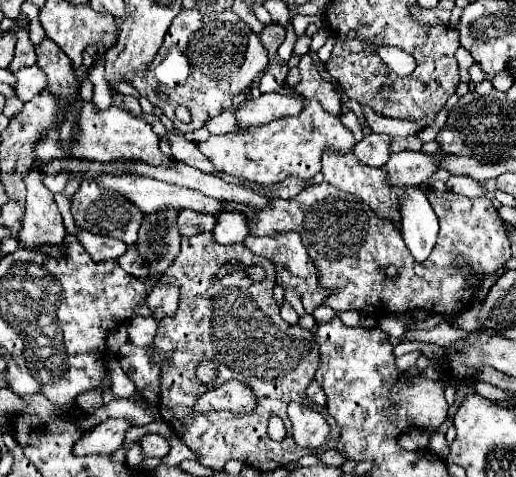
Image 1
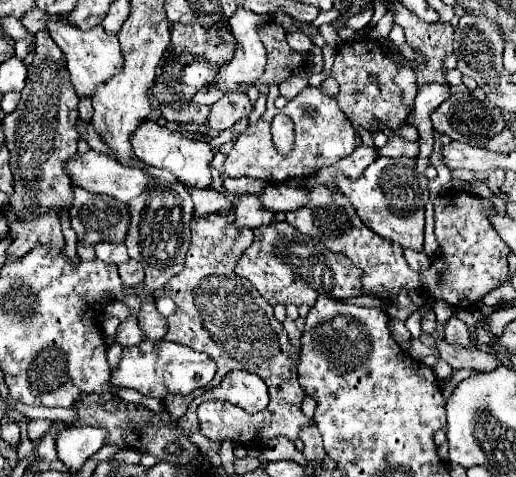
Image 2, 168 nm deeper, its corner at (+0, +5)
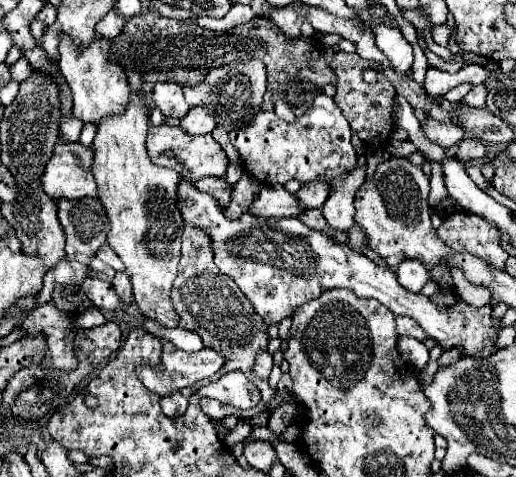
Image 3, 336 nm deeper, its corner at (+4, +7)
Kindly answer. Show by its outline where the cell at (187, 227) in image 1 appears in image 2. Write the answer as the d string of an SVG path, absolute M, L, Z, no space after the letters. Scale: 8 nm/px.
M190 188L192 200L194 200L194 216L206 216L212 212L228 214L230 212L230 200L214 190L214 188Z

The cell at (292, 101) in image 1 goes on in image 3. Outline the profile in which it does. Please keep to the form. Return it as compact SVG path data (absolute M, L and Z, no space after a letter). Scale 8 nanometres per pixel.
M196 106L186 114L186 118L180 120L180 126L192 136L200 136L216 128L216 118L206 110L206 106Z

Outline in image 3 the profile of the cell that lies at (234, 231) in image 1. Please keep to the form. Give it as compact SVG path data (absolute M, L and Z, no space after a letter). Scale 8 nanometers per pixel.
M274 184L274 186L264 186L258 194L258 198L252 202L248 212L258 218L272 218L272 216L296 216L304 212L296 200L294 194L286 192L284 186Z

